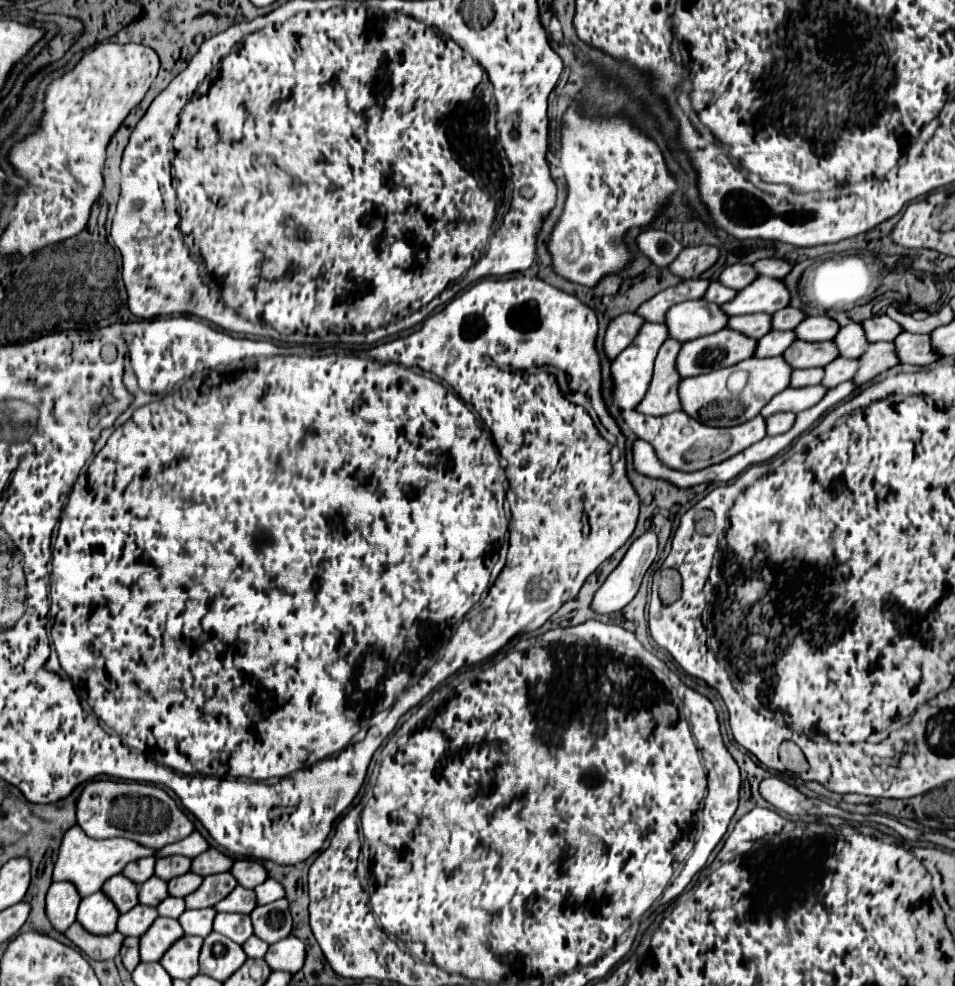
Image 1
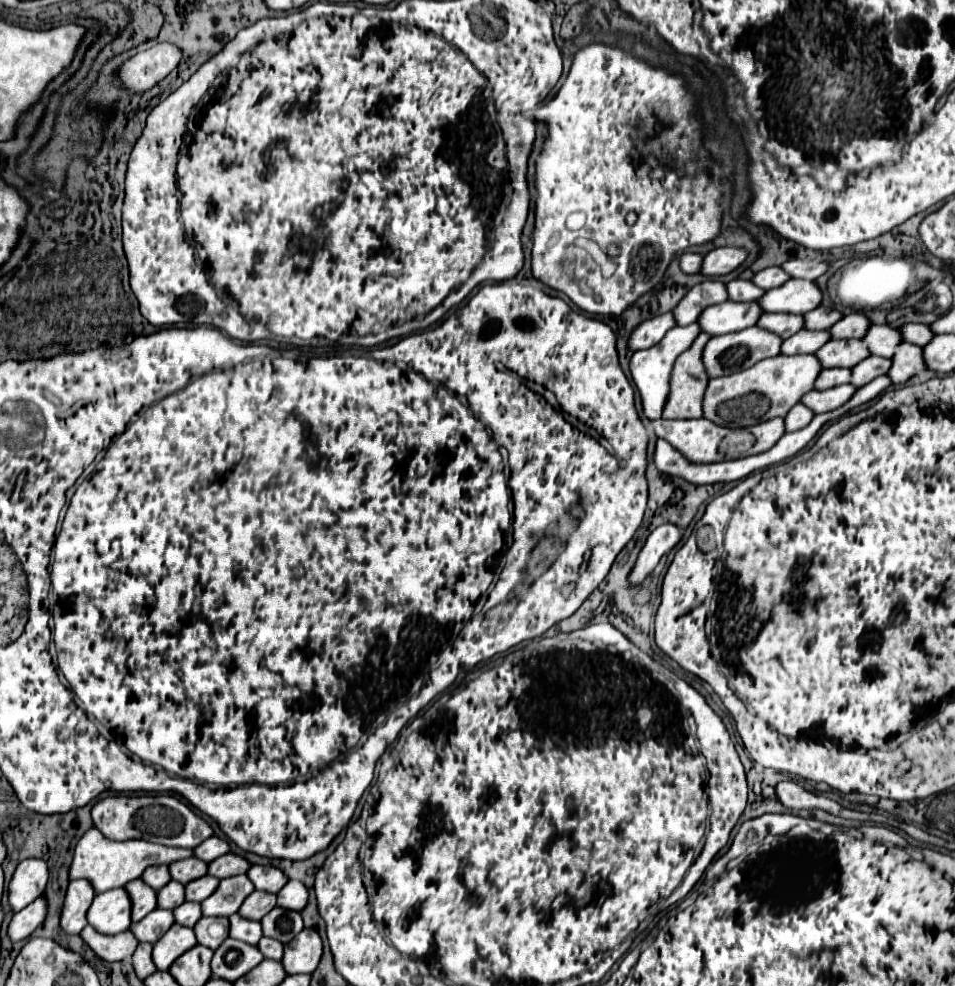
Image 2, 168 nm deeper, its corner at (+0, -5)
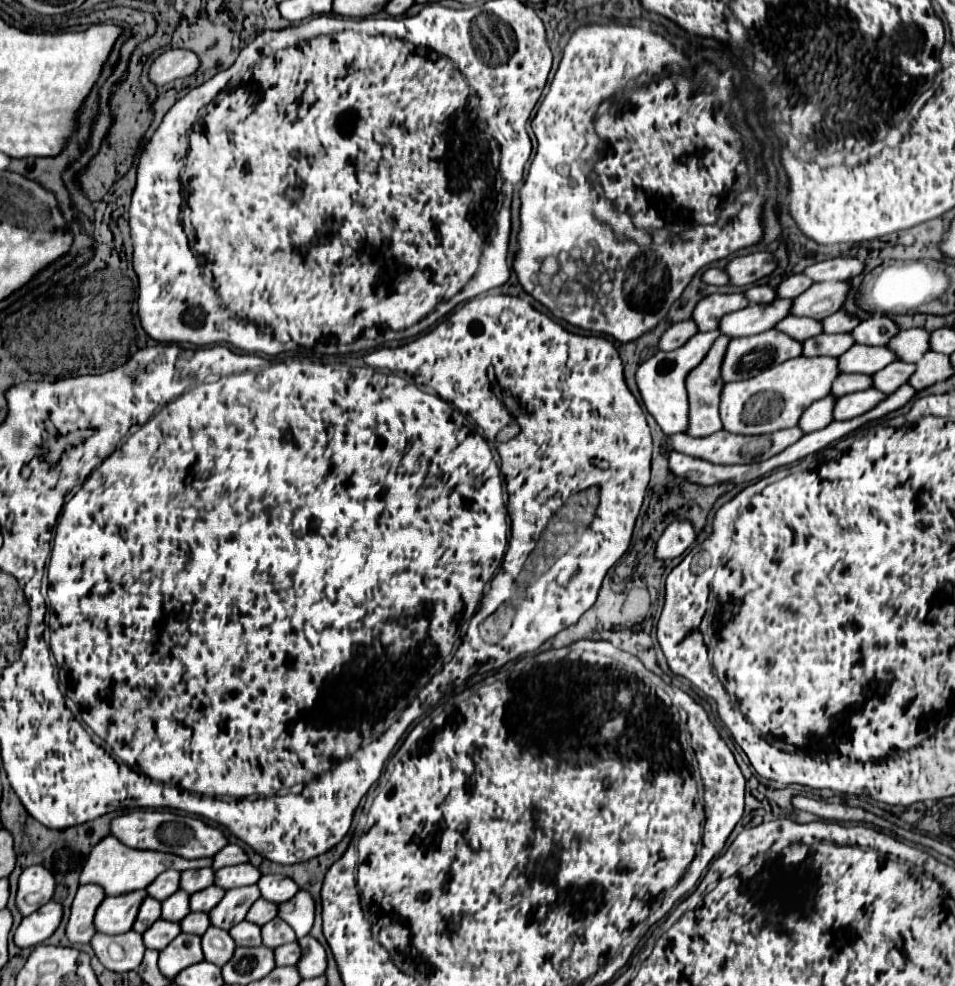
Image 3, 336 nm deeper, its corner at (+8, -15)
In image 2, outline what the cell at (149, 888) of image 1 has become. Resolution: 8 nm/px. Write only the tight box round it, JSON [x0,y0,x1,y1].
[159,881,185,909]

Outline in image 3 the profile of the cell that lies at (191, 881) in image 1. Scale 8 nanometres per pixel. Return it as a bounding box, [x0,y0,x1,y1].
[189,885,225,911]

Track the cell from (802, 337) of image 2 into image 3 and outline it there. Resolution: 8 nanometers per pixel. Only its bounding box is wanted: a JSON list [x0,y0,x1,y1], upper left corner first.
[801,333,853,357]

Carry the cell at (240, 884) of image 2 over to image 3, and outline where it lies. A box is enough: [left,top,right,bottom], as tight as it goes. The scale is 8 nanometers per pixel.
[209,885,261,929]

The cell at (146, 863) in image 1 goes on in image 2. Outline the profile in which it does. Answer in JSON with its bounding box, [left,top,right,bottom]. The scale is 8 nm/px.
[141,865,171,889]

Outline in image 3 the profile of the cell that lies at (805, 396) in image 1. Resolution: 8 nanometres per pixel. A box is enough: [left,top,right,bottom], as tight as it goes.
[833,389,887,421]

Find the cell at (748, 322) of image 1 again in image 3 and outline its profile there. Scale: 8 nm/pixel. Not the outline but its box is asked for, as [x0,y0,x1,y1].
[775,317,821,341]

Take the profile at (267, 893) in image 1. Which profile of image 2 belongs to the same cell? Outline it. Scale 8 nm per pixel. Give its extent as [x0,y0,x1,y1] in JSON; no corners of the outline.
[277,881,309,911]

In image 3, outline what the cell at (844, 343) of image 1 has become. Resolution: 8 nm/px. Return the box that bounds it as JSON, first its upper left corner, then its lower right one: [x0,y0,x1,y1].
[887,329,929,363]

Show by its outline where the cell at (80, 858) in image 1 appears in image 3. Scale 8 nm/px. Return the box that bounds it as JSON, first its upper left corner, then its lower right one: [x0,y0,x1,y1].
[79,835,211,895]

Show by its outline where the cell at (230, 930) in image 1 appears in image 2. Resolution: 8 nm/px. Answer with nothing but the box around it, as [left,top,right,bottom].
[229,915,263,945]

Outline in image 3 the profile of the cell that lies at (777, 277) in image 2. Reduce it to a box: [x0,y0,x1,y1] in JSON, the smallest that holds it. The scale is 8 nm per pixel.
[775,275,811,299]

